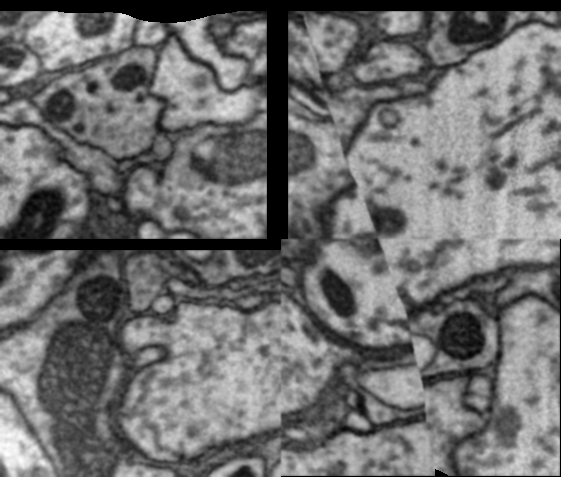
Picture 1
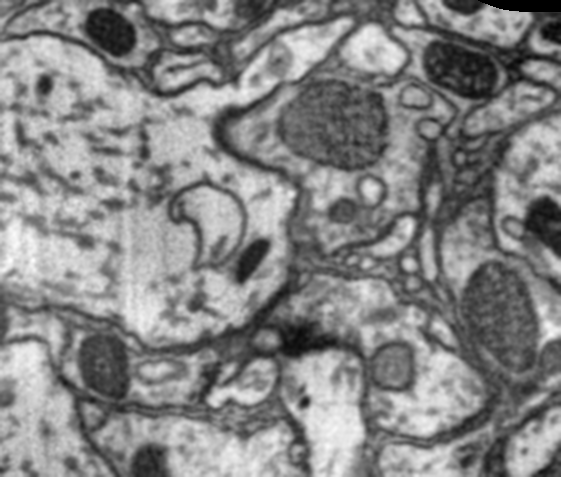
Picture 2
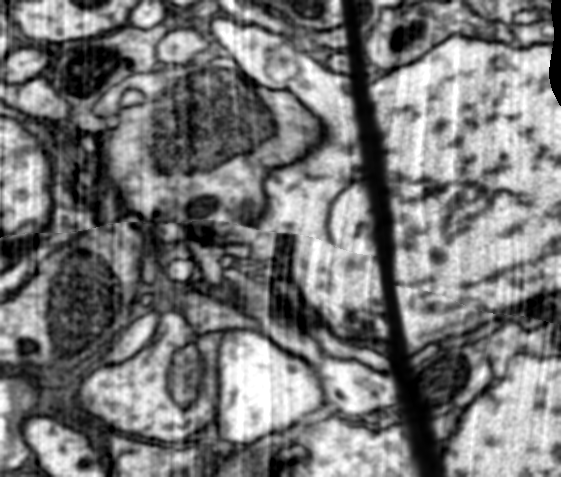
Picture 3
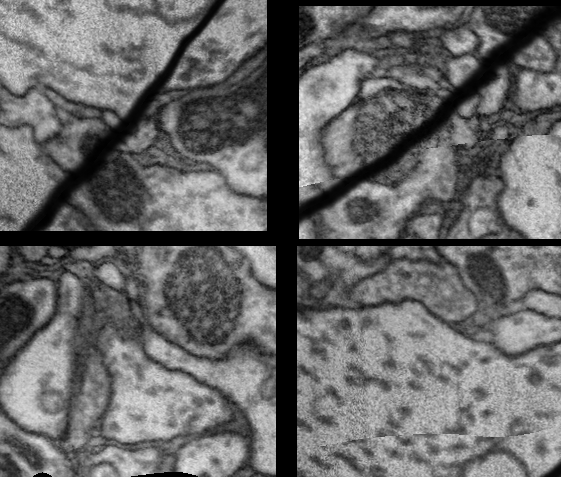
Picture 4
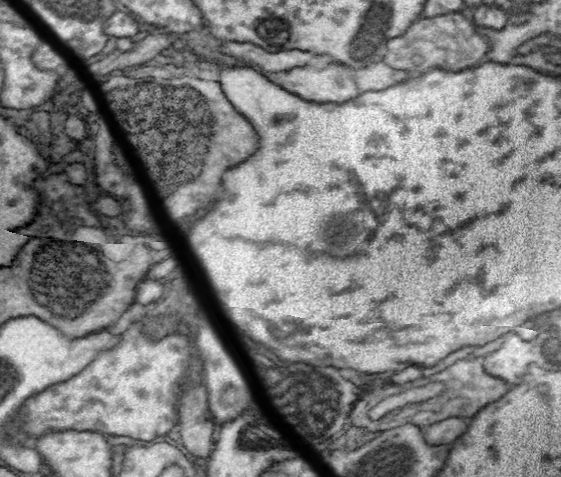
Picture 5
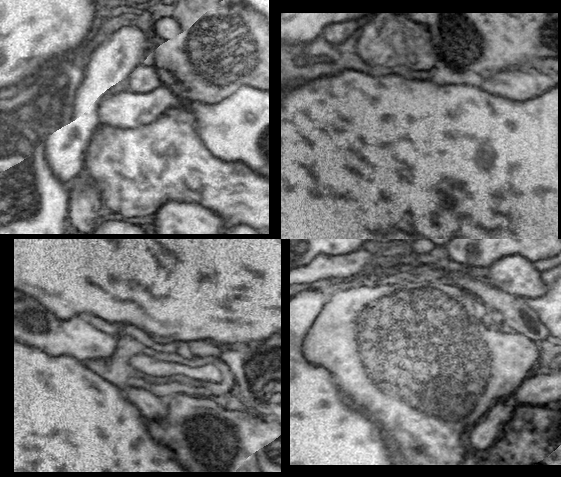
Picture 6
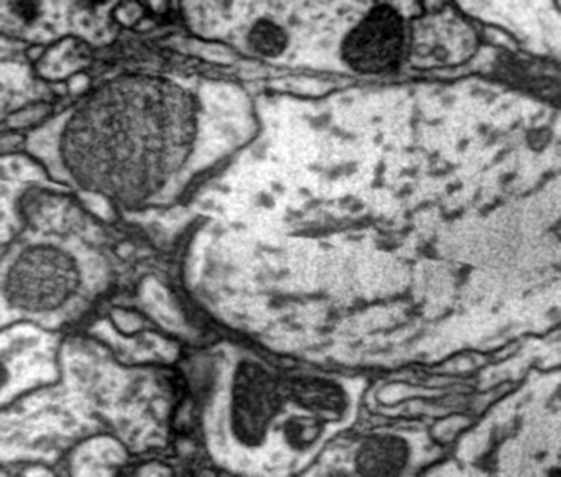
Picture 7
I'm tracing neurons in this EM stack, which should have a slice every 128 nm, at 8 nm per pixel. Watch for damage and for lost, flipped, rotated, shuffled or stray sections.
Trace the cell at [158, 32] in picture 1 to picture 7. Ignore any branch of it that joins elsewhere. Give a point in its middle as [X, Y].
[127, 14]

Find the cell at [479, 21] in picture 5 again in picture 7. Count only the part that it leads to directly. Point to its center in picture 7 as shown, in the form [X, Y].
[492, 36]

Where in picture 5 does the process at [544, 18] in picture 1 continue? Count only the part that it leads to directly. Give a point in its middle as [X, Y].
[450, 42]

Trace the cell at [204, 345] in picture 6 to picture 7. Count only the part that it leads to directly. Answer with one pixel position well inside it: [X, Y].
[466, 364]

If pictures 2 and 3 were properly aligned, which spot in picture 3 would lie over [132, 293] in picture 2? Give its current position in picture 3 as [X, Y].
[427, 298]

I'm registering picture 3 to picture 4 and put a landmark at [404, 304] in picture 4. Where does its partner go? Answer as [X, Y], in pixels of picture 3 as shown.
[439, 51]

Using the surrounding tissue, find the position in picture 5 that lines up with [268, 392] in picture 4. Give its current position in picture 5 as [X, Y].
[8, 384]

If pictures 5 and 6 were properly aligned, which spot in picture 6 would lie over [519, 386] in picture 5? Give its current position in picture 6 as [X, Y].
[73, 360]

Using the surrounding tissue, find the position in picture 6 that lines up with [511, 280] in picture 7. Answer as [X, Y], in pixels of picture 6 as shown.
[93, 261]

